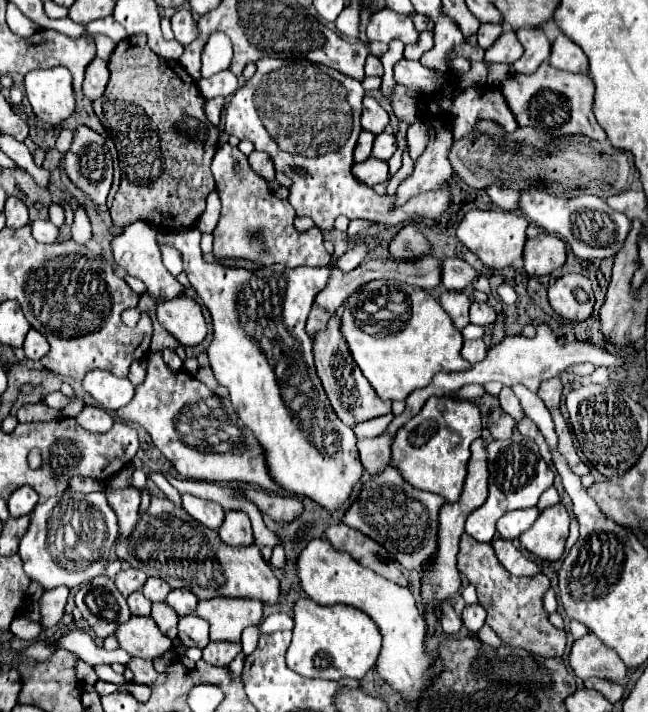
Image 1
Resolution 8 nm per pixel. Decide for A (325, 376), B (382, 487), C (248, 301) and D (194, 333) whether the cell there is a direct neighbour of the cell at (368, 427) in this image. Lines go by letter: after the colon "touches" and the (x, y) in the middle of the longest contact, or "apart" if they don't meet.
A: touches (370, 419)
B: apart
C: touches (354, 434)
D: apart

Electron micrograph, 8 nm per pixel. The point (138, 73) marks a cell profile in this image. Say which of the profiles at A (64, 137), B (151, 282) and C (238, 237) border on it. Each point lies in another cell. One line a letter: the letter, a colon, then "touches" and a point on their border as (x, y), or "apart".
A: apart
B: touches (144, 221)
C: touches (210, 167)

